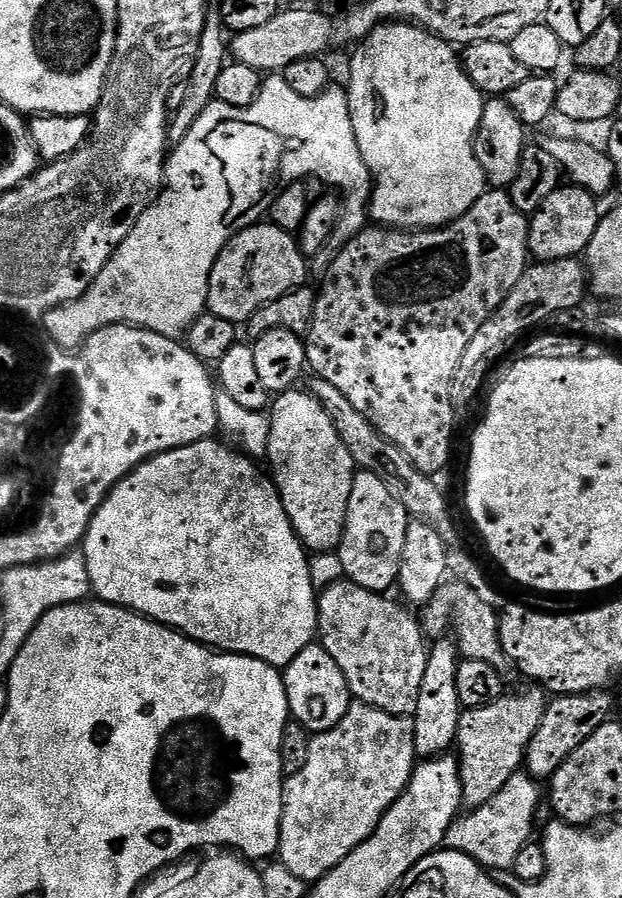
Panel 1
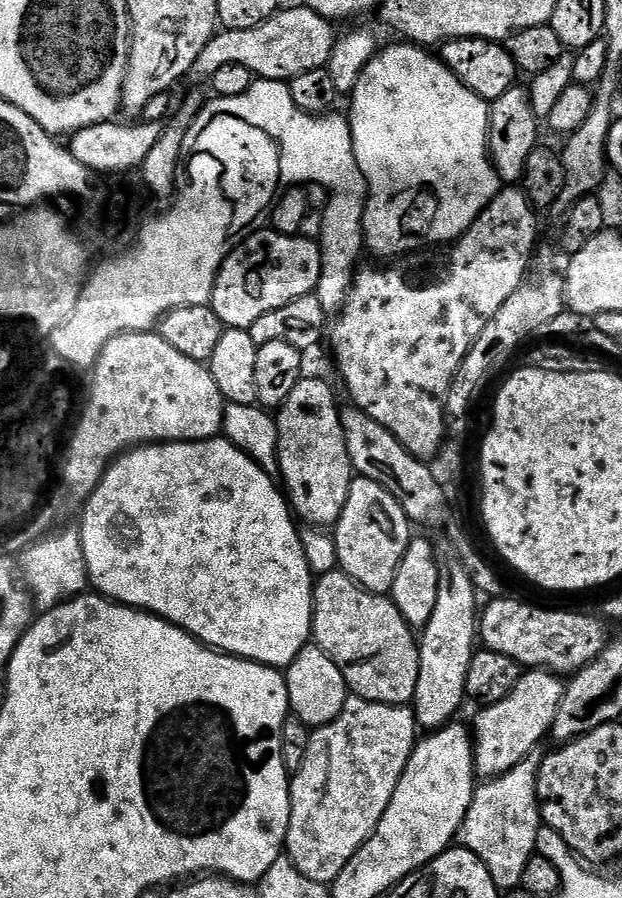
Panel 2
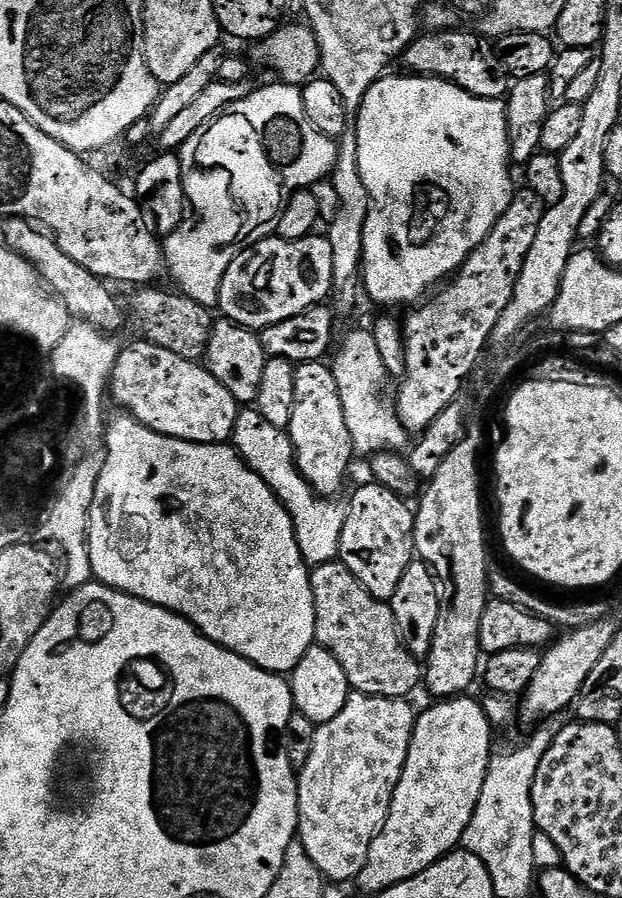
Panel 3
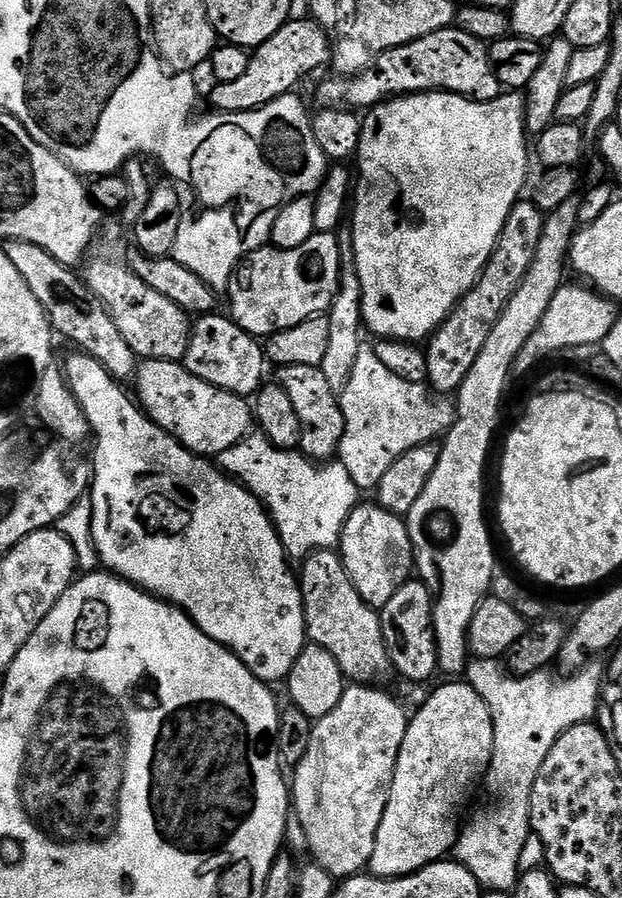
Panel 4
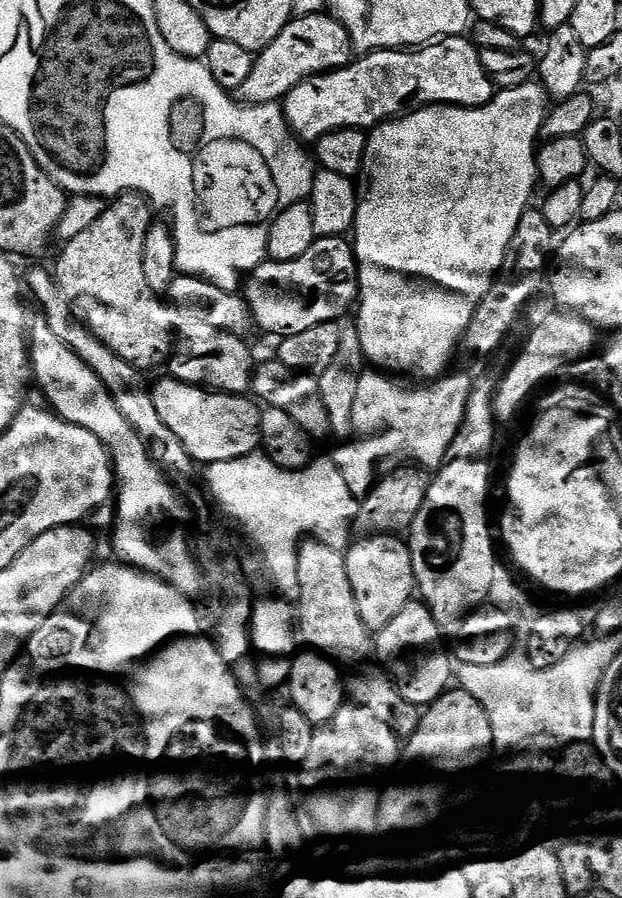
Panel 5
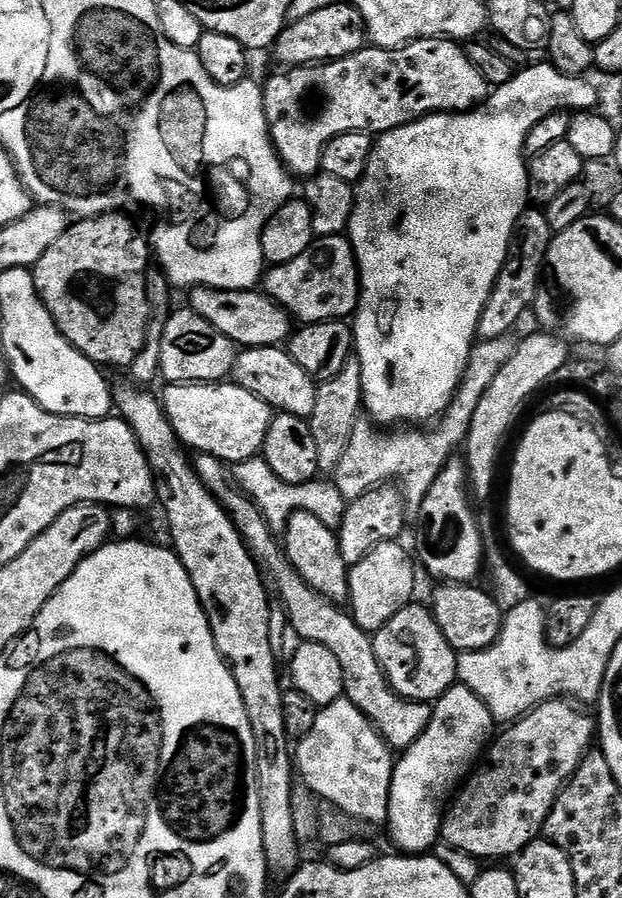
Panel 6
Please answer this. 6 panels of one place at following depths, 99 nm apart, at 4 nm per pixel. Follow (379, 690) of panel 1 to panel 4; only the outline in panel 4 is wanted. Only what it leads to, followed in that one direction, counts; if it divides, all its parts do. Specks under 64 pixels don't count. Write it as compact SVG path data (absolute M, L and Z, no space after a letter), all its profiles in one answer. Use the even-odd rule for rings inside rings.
M331 549L312 553L299 573L303 594L307 639L330 653L349 681L360 686L372 686L393 671L393 662L384 643L381 615L369 607L353 586L343 566L343 560Z

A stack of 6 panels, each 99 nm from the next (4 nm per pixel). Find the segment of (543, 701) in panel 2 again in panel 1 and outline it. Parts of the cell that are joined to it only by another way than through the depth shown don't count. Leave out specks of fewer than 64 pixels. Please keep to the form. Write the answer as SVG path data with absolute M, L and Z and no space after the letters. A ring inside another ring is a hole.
M528 686L525 692L505 694L490 706L469 708L461 711L458 734L454 745L455 755L460 766L462 782L462 804L465 809L481 808L512 776L521 771L524 756L528 753L530 738L538 730L546 707L545 689Z

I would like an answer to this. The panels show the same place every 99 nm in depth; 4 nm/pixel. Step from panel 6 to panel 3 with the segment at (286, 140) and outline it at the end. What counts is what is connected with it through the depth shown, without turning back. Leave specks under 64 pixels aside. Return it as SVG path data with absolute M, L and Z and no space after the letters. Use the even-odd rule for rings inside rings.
M436 30L431 34L417 35L412 45L404 51L402 64L407 71L422 76L434 76L438 80L450 80L462 90L466 90L472 96L486 98L487 100L504 100L510 91L510 77L504 69L504 63L500 60L500 54L496 51L493 41L483 35L472 32L456 32L457 30Z

